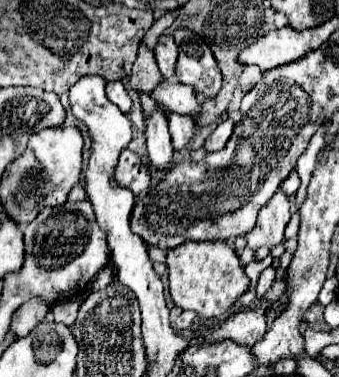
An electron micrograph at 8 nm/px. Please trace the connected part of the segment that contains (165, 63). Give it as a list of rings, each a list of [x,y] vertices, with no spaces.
[[[162,34],[154,48],[154,54],[156,54],[156,62],[158,62],[162,76],[166,80],[170,80],[174,76],[174,66],[176,66],[176,58],[178,58],[178,48],[174,44],[174,38]]]

